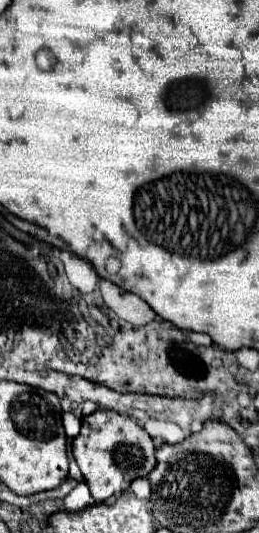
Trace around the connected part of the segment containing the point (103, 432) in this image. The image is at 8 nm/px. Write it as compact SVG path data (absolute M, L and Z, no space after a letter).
M95 410L81 420L81 432L73 440L73 456L97 502L105 502L129 488L135 478L149 476L157 466L151 436L131 418L113 410Z

